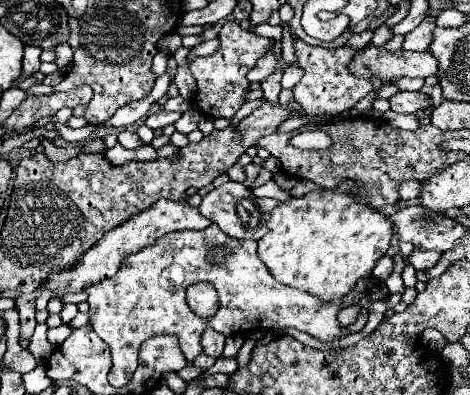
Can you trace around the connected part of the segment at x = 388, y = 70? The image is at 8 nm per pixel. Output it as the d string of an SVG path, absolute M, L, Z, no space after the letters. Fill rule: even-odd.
M367 45L359 49L353 57L353 75L361 79L379 79L383 83L393 83L401 77L429 77L437 73L437 59L429 53L417 51L387 51L385 47Z

